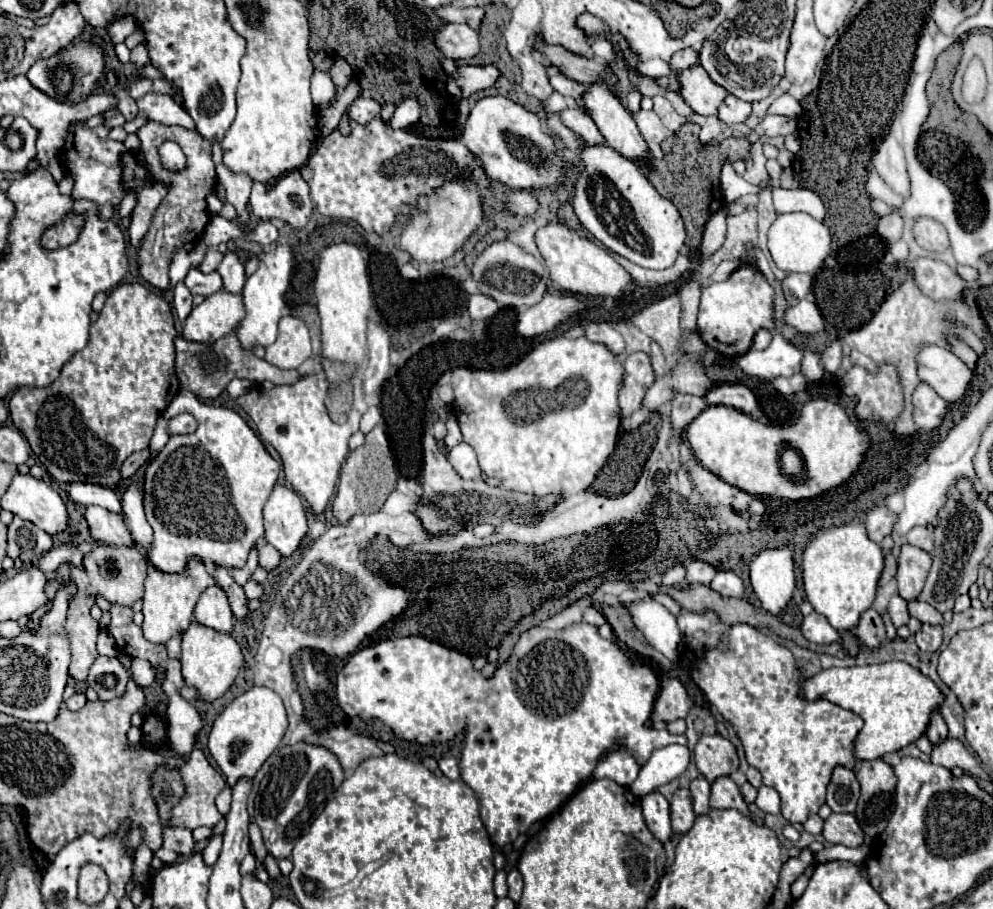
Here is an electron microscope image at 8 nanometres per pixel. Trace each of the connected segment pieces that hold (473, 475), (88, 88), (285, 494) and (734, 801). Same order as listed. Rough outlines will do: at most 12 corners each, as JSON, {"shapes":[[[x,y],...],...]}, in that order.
{"shapes":[[[468,443],[448,451],[462,479],[480,479],[476,453]],[[78,43],[28,71],[34,87],[72,105],[104,69],[102,49]],[[292,487],[264,505],[264,539],[290,557],[308,531]],[[730,777],[712,783],[712,809],[738,809],[758,825],[763,821],[748,811],[740,789]]]}

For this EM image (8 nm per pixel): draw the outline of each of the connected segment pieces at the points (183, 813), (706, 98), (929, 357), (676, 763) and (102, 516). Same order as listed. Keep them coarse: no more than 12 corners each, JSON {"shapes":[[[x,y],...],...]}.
{"shapes":[[[200,749],[182,771],[186,797],[172,811],[172,825],[214,827],[222,815],[214,799],[226,787]],[[702,65],[678,73],[678,95],[698,115],[714,115],[728,95]],[[924,345],[918,375],[956,403],[974,373],[948,349]],[[684,745],[656,749],[630,791],[642,797],[678,779],[690,763]],[[86,507],[90,535],[100,545],[134,547],[122,513]]]}

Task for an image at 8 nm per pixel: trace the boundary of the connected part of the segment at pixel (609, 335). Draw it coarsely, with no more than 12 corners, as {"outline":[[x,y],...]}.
{"outline":[[588,323],[586,337],[624,355],[624,339],[608,323]]}

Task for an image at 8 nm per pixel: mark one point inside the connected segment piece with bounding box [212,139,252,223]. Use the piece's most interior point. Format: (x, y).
(237, 185)

